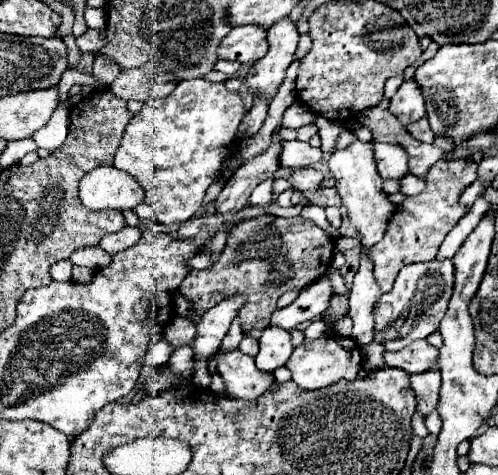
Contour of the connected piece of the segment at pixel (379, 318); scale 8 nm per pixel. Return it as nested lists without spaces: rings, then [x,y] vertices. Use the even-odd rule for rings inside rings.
[[[430,260],[428,264],[406,264],[390,292],[382,294],[374,304],[374,340],[384,344],[384,350],[402,350],[416,340],[424,340],[438,330],[440,320],[446,314],[448,300],[454,286],[452,260]],[[382,332],[382,338],[380,338]]]

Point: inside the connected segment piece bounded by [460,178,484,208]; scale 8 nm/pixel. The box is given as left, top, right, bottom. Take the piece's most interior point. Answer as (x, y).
(473, 191)

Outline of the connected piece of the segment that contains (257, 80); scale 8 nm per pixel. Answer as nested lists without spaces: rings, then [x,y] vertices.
[[[288,16],[268,28],[268,52],[254,62],[244,78],[244,84],[250,86],[256,98],[264,96],[266,100],[272,100],[278,94],[278,88],[286,78],[286,70],[294,60],[296,46],[298,30]]]

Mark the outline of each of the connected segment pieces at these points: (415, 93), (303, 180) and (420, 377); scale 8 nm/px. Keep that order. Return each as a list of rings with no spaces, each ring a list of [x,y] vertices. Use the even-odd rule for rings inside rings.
[[[414,80],[402,82],[398,92],[392,96],[388,110],[396,116],[396,120],[400,120],[400,124],[404,124],[404,128],[420,118],[426,118],[426,106],[418,84]]]
[[[296,168],[290,172],[288,176],[288,182],[294,190],[298,190],[300,194],[306,194],[306,192],[316,192],[320,188],[320,182],[324,180],[324,176],[320,172],[316,172],[314,168]]]
[[[434,366],[434,368],[430,368],[428,372],[414,374],[412,380],[410,380],[410,384],[412,384],[412,390],[414,390],[416,400],[418,400],[416,410],[418,410],[422,416],[428,416],[428,414],[436,408],[436,402],[438,402],[440,370]]]

